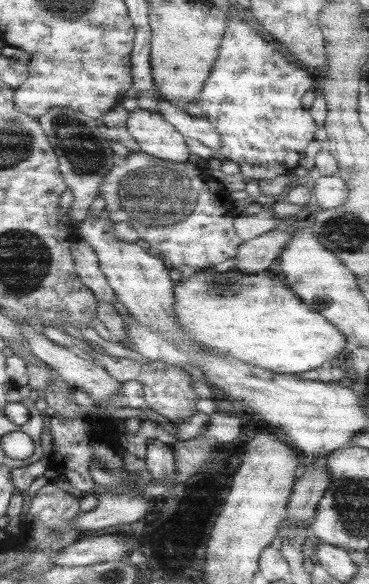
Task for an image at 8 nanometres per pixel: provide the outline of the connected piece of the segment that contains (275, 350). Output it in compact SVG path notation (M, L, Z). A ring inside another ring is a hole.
M206 268L191 277L181 278L181 282L174 284L174 316L182 330L189 333L192 341L207 347L213 353L225 353L243 363L251 363L280 374L313 371L325 363L335 363L351 350L347 349L351 343L346 335L334 323L311 311L281 281L263 275L243 275L237 271L233 268L211 274L209 268Z

